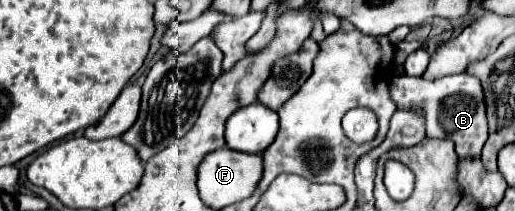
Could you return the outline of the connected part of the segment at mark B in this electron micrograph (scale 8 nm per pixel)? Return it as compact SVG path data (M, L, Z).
M459 73L459 75L445 75L441 79L429 81L423 77L397 75L391 79L389 95L393 97L397 109L417 111L423 115L425 137L433 137L433 139L449 137L455 143L455 151L461 159L481 155L481 149L487 141L487 119L483 109L481 83L475 77L467 73Z

